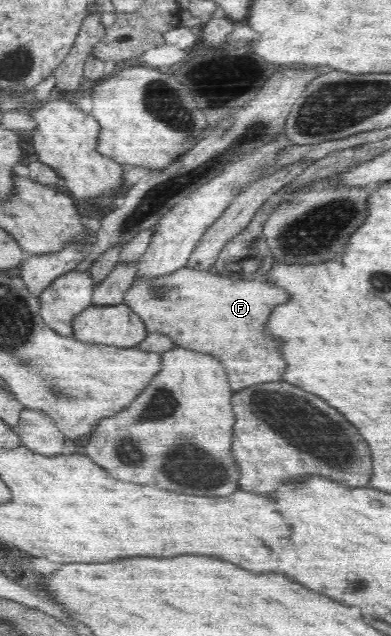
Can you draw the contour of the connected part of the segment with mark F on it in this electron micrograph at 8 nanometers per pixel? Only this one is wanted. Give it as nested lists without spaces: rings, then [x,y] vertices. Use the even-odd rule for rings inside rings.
[[[186,266],[165,276],[147,280],[135,278],[125,293],[123,303],[142,318],[149,333],[167,335],[178,347],[216,356],[224,366],[229,387],[234,393],[261,383],[283,381],[286,361],[280,359],[280,343],[260,329],[270,317],[272,307],[288,299],[290,295],[286,291],[264,281],[234,281],[209,270],[202,271]]]

